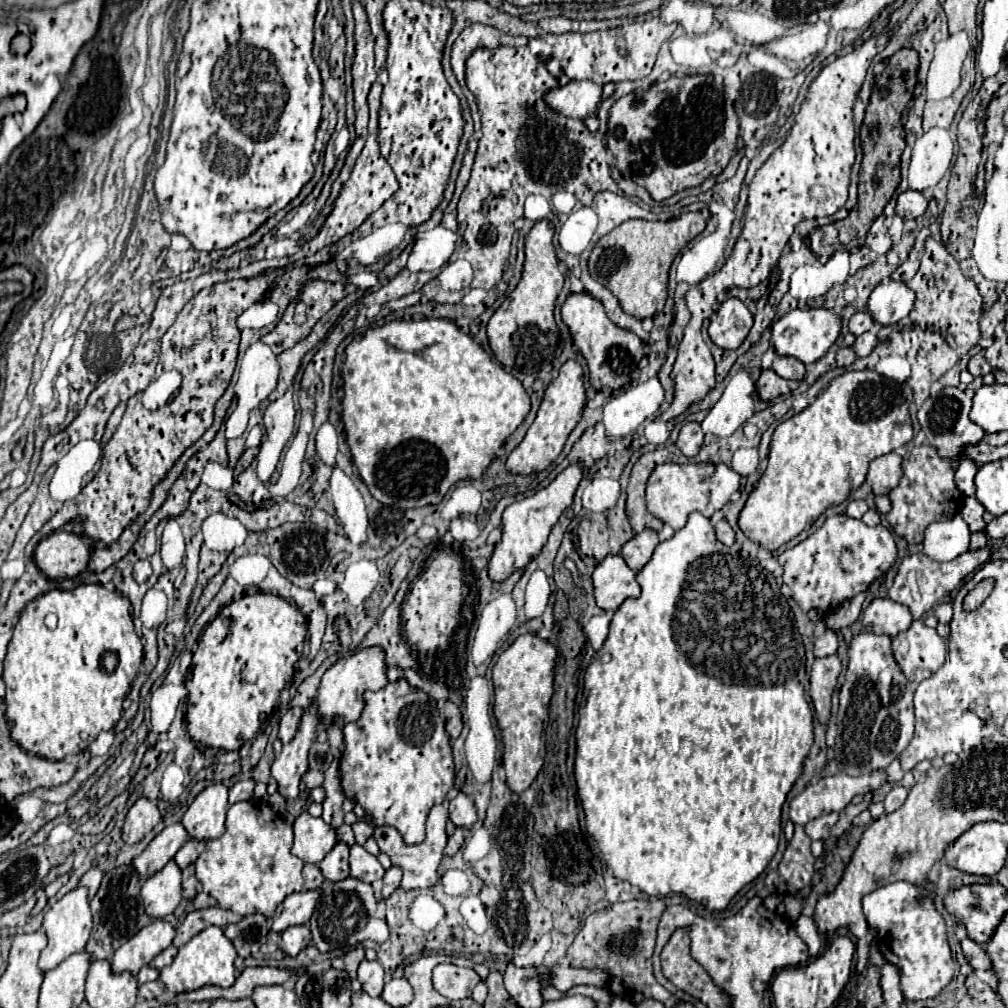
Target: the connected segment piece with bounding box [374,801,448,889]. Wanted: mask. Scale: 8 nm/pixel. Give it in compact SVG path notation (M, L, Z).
M448 801L432 807L432 811L428 813L428 821L426 821L426 837L422 843L416 843L416 845L404 843L404 839L400 839L400 833L394 827L384 825L384 827L374 829L374 839L378 841L380 851L386 853L394 865L402 867L404 871L402 887L404 889L432 887L438 881L438 867L440 867L440 859L446 847L446 821L448 821Z

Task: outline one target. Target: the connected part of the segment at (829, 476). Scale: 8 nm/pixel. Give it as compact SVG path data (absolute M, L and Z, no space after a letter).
M872 369L850 371L830 381L828 389L820 393L812 405L776 427L770 443L768 467L756 481L738 517L738 527L744 531L744 535L750 541L760 543L764 549L776 551L780 545L800 535L806 525L812 525L828 507L838 507L842 501L846 501L864 483L868 463L874 457L890 453L912 441L914 431L908 415L910 403L910 387L902 387L900 383L890 381Z

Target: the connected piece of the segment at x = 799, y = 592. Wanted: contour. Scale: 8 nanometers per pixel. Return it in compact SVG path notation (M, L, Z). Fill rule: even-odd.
M832 515L808 539L778 555L784 567L784 583L792 589L792 597L804 613L816 609L820 615L836 609L852 599L876 579L882 579L896 559L892 533L884 525L868 527L860 519L848 515Z

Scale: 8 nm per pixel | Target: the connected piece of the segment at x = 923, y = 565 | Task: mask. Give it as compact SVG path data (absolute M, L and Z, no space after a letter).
M986 545L978 551L966 551L964 555L958 555L956 559L948 561L948 563L938 563L934 559L928 559L924 553L912 553L912 555L906 555L898 567L898 573L896 573L896 579L888 591L888 595L902 603L902 605L908 605L910 613L914 619L920 619L926 611L930 611L946 593L954 591L956 585L972 571L976 571L976 567L984 565L992 555L992 545Z

